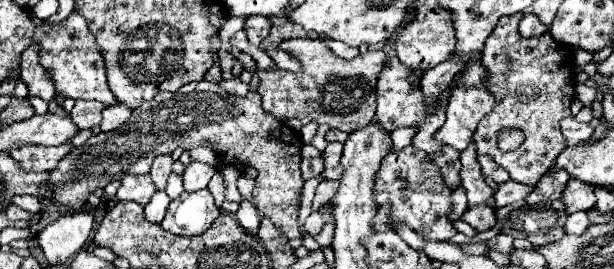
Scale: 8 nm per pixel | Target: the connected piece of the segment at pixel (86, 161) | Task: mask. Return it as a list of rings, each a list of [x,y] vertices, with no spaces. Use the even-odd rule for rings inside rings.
[[[190,82],[182,86],[178,92],[158,92],[150,102],[138,106],[132,110],[128,122],[122,128],[116,128],[114,132],[100,132],[92,136],[86,144],[72,148],[72,152],[62,158],[62,162],[50,172],[48,184],[52,186],[52,202],[60,202],[78,211],[87,203],[88,196],[96,188],[104,188],[112,180],[120,180],[124,174],[148,174],[150,164],[154,156],[158,154],[172,154],[178,146],[184,150],[190,150],[194,146],[200,146],[204,140],[218,144],[216,154],[220,158],[226,158],[226,164],[248,164],[258,170],[255,179],[255,187],[252,191],[253,201],[256,202],[260,218],[268,216],[288,238],[300,238],[300,224],[298,224],[298,210],[302,200],[302,174],[300,174],[300,136],[284,126],[284,122],[276,120],[268,112],[264,112],[260,96],[256,92],[248,92],[248,96],[232,96],[226,94],[218,84],[214,82]]]

